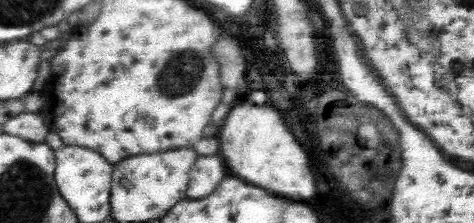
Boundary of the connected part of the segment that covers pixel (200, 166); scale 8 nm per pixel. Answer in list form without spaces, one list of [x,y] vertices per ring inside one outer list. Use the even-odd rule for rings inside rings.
[[[198,156],[189,175],[186,199],[200,200],[213,193],[219,182],[227,176],[223,162],[219,156]]]

